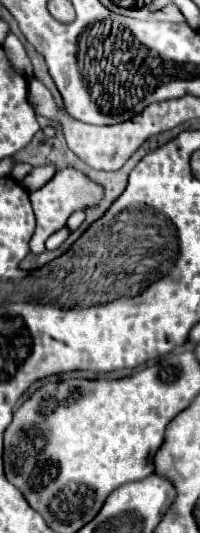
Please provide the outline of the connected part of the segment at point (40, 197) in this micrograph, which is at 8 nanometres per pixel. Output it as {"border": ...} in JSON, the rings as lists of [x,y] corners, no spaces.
{"border":[[[59,169],[55,173],[55,177],[49,183],[45,183],[41,189],[33,191],[29,195],[29,199],[33,205],[35,217],[37,217],[37,229],[29,241],[29,247],[31,247],[33,255],[39,255],[45,251],[47,237],[53,235],[55,231],[63,229],[71,213],[99,205],[99,201],[103,199],[103,187],[99,187],[99,183],[87,179],[87,175],[83,175],[79,169]]]}

